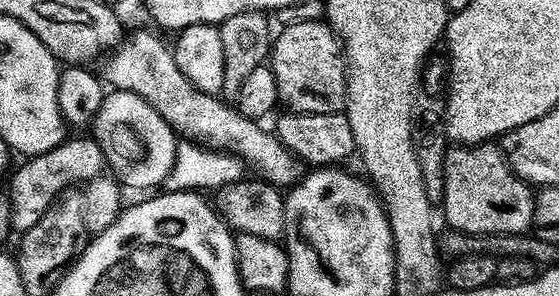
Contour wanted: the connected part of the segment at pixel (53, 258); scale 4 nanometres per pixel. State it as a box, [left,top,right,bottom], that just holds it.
[22,164,123,274]

